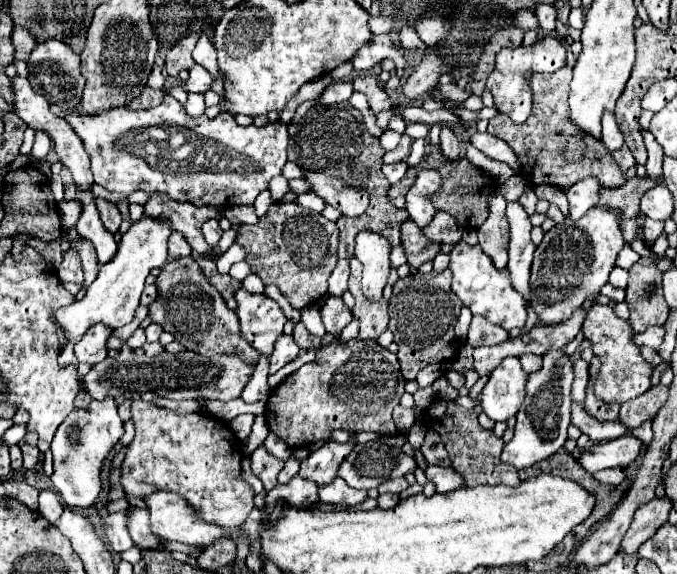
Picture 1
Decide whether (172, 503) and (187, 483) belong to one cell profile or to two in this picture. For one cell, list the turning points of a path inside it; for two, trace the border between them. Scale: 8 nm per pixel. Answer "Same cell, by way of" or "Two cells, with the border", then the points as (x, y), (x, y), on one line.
Two cells, with the border (144, 499), (157, 491), (178, 493), (197, 510), (197, 515), (205, 519), (206, 522), (218, 523), (220, 526), (226, 527), (232, 534)

